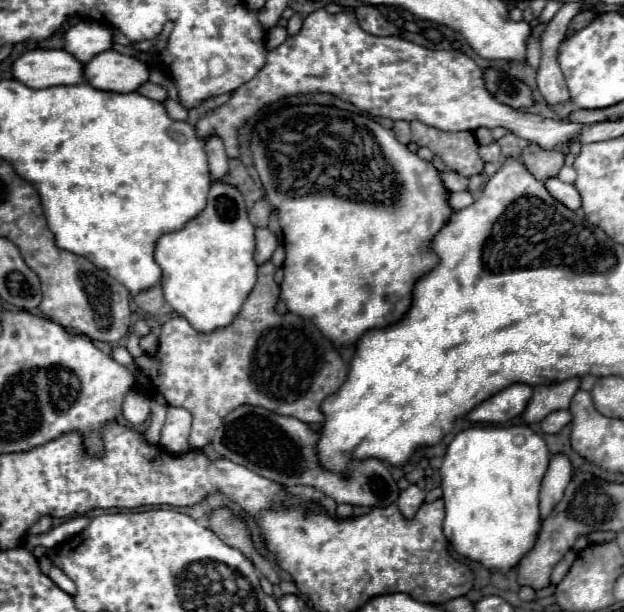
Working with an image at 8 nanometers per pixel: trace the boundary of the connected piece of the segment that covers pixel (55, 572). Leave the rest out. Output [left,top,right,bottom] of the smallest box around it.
[49,566,73,596]

